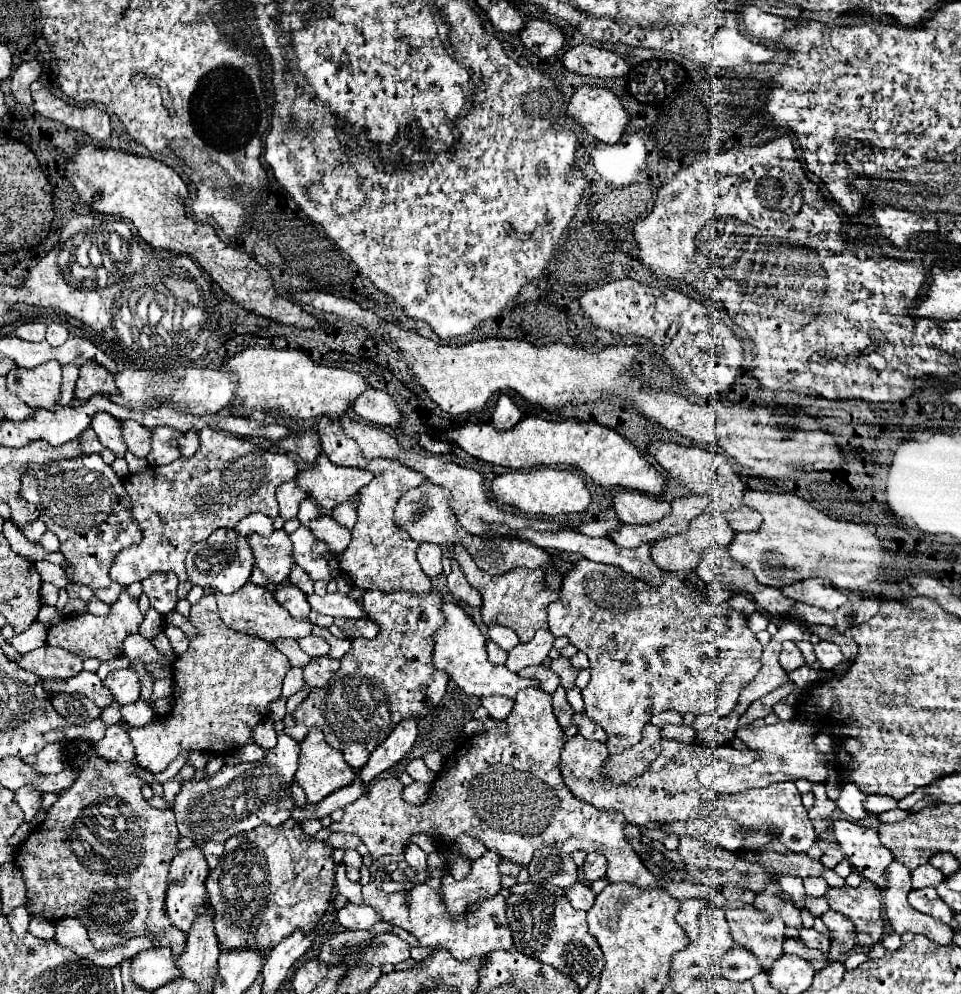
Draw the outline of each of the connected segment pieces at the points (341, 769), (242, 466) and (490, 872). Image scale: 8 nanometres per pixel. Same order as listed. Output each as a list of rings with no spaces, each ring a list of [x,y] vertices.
[[[313,727],[299,745],[301,745],[301,753],[299,753],[299,765],[297,765],[295,781],[305,791],[309,803],[319,803],[323,797],[327,797],[335,789],[343,787],[343,785],[349,785],[353,781],[353,777],[355,777],[353,767],[349,767],[345,763],[341,751],[337,751],[337,749],[333,749],[333,747],[327,745],[327,741],[323,739],[321,729]]]
[[[211,427],[201,429],[199,435],[199,449],[193,457],[179,457],[177,461],[169,465],[155,465],[147,467],[147,471],[139,475],[129,475],[125,479],[125,489],[133,503],[133,517],[143,529],[143,539],[139,545],[125,547],[117,553],[113,567],[109,571],[111,579],[119,585],[131,585],[135,581],[143,581],[151,573],[167,573],[173,571],[179,581],[187,581],[185,573],[185,555],[191,547],[191,543],[207,539],[215,529],[227,527],[233,529],[243,517],[249,513],[261,511],[267,517],[277,517],[277,501],[275,501],[275,489],[297,477],[297,465],[295,461],[285,453],[273,453],[267,449],[261,449],[259,445],[249,443],[247,439],[239,439],[231,433],[215,431]]]
[[[487,851],[481,859],[473,861],[471,873],[465,879],[453,881],[451,875],[445,875],[441,879],[441,901],[449,911],[449,917],[457,919],[463,915],[473,899],[497,895],[501,889],[501,873],[497,869],[499,859],[499,853]]]

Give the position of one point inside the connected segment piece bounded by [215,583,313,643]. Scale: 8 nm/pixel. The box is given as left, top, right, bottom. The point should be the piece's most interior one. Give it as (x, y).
(253, 609)

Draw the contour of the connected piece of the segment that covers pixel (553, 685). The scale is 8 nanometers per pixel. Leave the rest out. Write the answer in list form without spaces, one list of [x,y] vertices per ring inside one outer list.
[[[535,665],[535,675],[539,681],[541,681],[541,689],[545,693],[553,693],[559,685],[559,677],[547,667],[547,665]]]

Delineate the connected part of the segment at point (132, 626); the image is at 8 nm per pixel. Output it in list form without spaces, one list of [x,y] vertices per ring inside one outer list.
[[[123,589],[119,599],[117,599],[117,603],[110,606],[107,617],[97,617],[93,613],[85,613],[81,617],[67,617],[61,623],[49,627],[47,643],[53,645],[53,647],[67,649],[67,651],[79,655],[81,659],[97,657],[101,661],[107,661],[107,659],[119,657],[123,653],[123,639],[125,639],[125,635],[127,633],[137,633],[141,621],[143,621],[143,613],[137,607],[137,599],[133,599],[127,593],[127,589]]]

